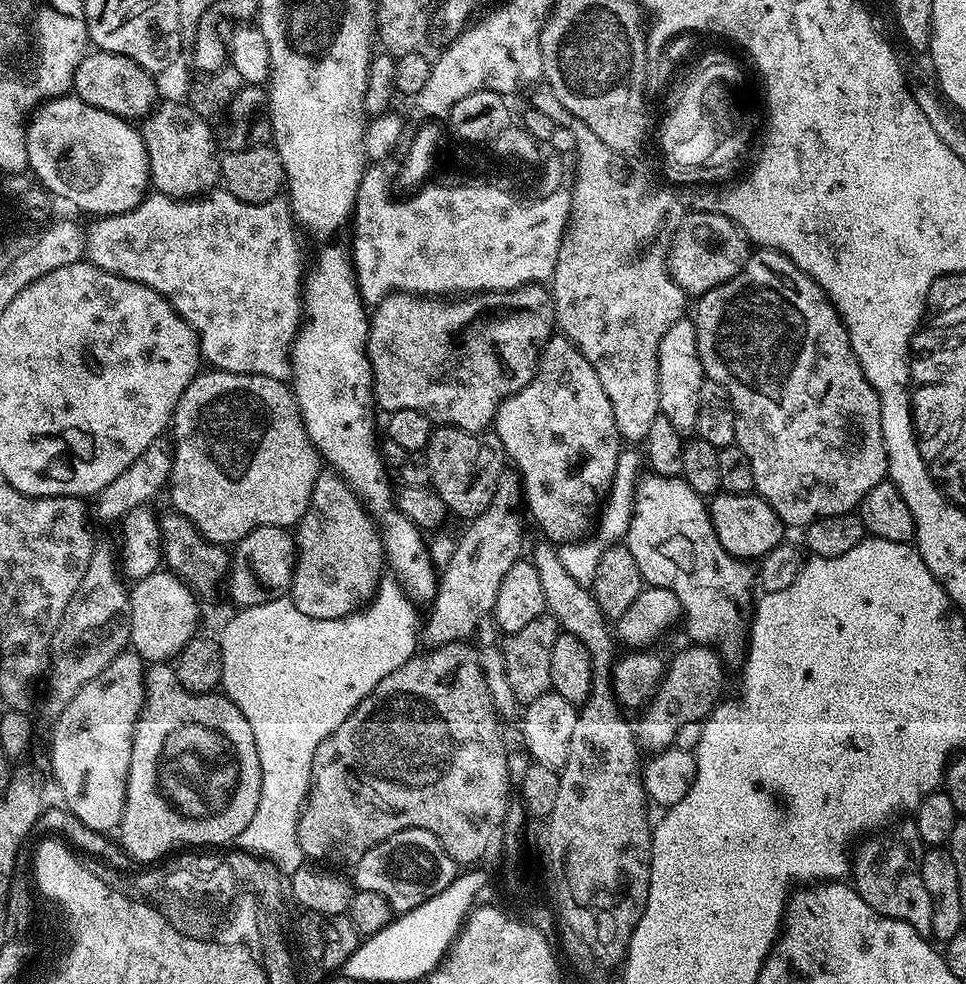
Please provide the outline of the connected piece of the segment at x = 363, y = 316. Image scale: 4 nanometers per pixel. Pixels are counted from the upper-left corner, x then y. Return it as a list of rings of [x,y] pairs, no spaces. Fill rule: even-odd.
[[[324,244],[316,252],[316,261],[311,261],[304,277],[302,289],[303,323],[292,343],[290,357],[290,387],[298,402],[302,422],[310,442],[320,453],[323,463],[337,472],[356,491],[365,508],[378,521],[380,537],[384,543],[384,554],[389,569],[393,568],[395,579],[400,581],[404,593],[413,602],[431,601],[436,595],[438,572],[432,563],[426,536],[416,523],[396,510],[394,484],[388,481],[390,475],[376,440],[376,416],[372,395],[372,363],[368,360],[368,329],[370,312],[360,296],[356,284],[356,270],[352,266],[352,254],[340,244]]]

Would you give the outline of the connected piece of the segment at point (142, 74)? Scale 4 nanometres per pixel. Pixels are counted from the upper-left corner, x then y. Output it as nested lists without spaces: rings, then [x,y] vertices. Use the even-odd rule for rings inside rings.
[[[92,50],[84,55],[82,62],[78,62],[71,91],[82,102],[98,106],[98,110],[106,110],[129,122],[140,122],[158,103],[156,80],[153,73],[122,54]]]

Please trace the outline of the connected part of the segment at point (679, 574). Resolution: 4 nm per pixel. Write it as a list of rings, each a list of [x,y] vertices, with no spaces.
[[[648,474],[636,485],[632,511],[626,547],[634,554],[645,585],[669,588],[678,598],[689,641],[705,646],[720,644],[721,653],[731,650],[728,640],[743,641],[750,624],[748,611],[754,604],[754,568],[722,550],[705,497],[690,490],[680,476]]]

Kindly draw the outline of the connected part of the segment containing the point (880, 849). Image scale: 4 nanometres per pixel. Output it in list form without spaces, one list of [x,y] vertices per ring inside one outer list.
[[[904,818],[861,839],[855,845],[850,860],[850,876],[856,893],[875,912],[898,922],[906,922],[906,926],[918,930],[920,936],[928,938],[932,936],[932,903],[926,882],[922,882],[919,875],[925,851],[926,845],[922,842],[915,823]]]

